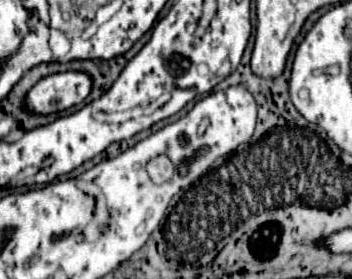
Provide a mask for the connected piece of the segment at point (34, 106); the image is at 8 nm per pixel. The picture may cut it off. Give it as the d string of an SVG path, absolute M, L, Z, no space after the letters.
M64 71L40 79L26 95L26 107L34 113L56 113L82 103L92 89L92 79L84 71Z

